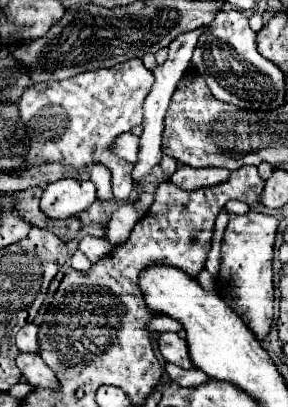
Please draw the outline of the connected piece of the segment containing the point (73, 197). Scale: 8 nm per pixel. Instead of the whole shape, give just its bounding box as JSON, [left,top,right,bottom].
[40,179,96,219]

